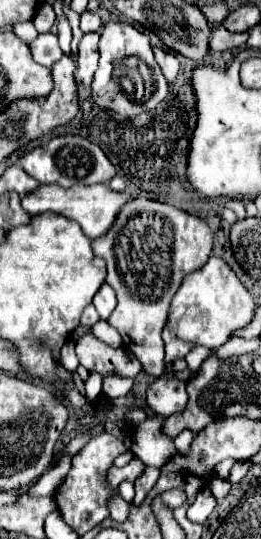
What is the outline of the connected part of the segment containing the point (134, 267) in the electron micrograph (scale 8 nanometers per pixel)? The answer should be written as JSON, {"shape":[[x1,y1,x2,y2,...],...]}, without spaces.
{"shape":[[138,197,122,207,112,229,92,241,92,249,106,261,106,281,118,297,118,307,108,317,108,323,118,329,124,339,124,349,140,359,144,371,160,377,164,371,164,341,160,335,166,325,170,301,182,279,206,265,212,253,210,227,176,207]]}

